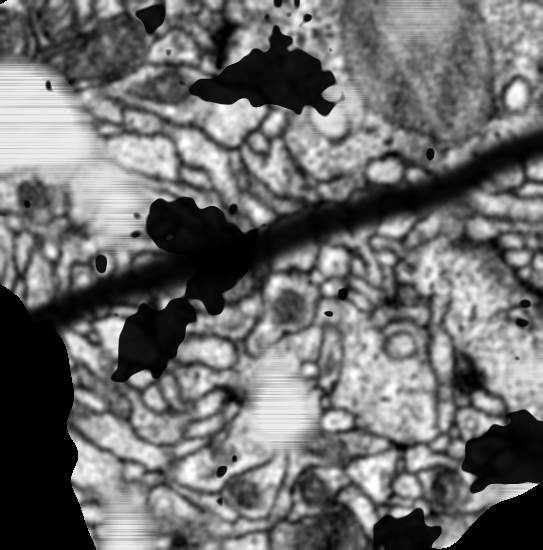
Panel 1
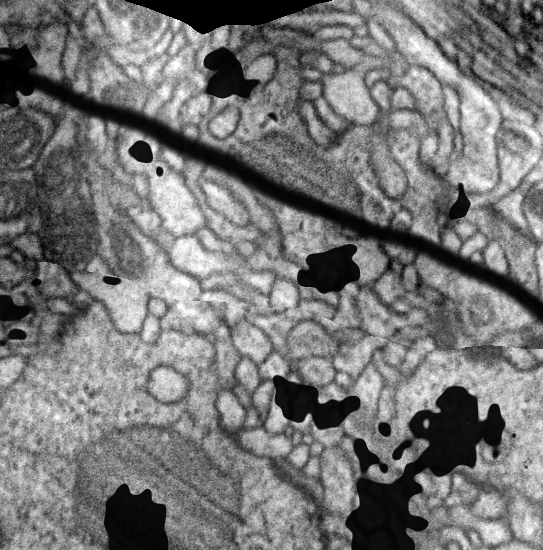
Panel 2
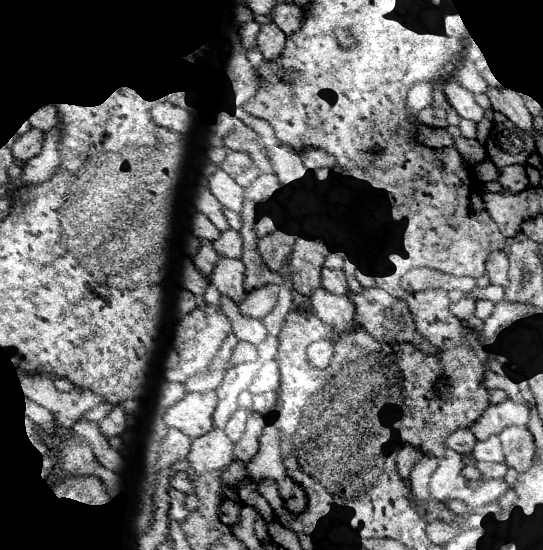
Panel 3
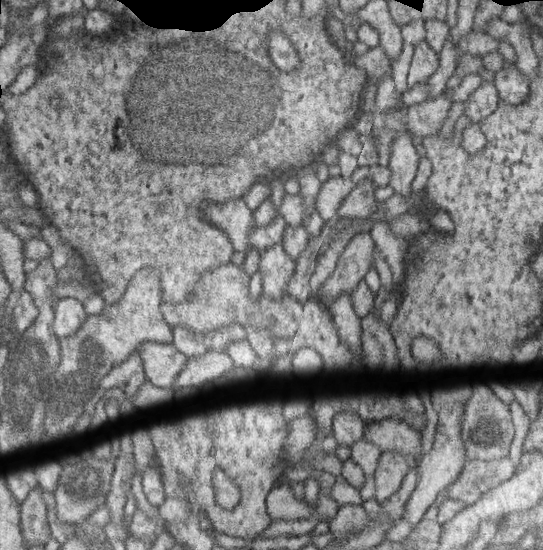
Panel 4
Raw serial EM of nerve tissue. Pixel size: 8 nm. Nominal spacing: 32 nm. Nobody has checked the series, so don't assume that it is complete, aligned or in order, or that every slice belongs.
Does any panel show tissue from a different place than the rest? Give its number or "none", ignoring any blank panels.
none

